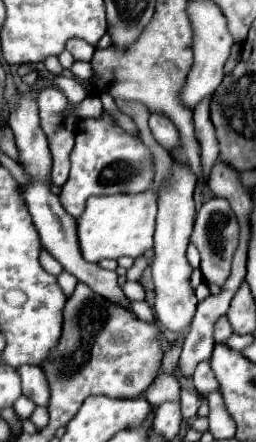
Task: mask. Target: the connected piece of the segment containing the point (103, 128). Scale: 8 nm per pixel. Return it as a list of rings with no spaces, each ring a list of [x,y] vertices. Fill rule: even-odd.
[[[110,116],[82,118],[76,130],[76,144],[70,152],[70,178],[62,186],[60,204],[70,216],[80,218],[90,196],[138,194],[148,190],[152,186],[152,180],[152,156],[150,150],[142,144],[140,136],[126,134]]]

